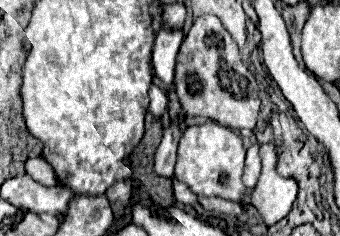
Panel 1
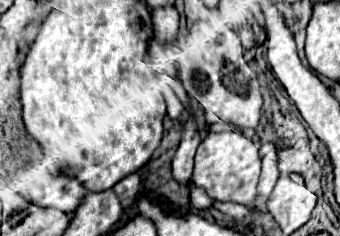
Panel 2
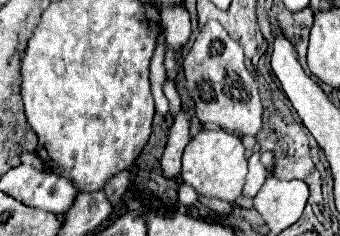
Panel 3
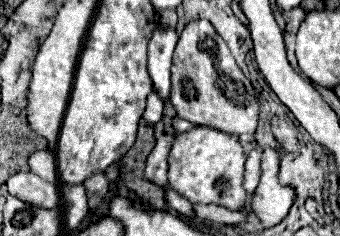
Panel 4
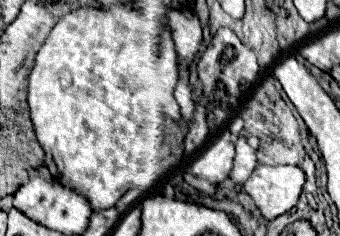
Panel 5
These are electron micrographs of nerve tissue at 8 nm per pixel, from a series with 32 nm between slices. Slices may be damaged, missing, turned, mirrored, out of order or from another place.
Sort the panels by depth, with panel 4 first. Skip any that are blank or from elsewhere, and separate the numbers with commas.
4, 1, 2, 3, 5

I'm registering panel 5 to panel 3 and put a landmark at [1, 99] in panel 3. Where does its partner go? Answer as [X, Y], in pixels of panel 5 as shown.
[5, 109]

